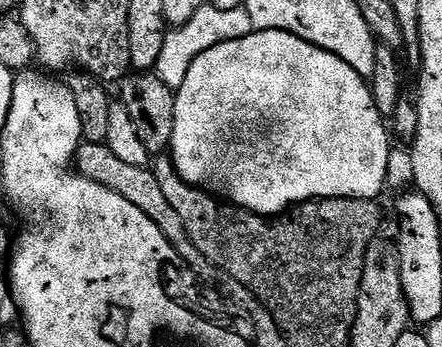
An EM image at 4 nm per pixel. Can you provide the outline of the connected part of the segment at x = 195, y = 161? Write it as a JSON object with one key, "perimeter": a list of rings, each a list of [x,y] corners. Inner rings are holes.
{"perimeter":[[[256,30],[243,39],[219,43],[196,56],[189,68],[185,82],[174,91],[176,120],[169,147],[169,157],[175,163],[175,171],[190,186],[200,187],[220,199],[226,200],[240,210],[251,210],[255,214],[274,216],[282,214],[300,202],[314,202],[316,198],[369,198],[378,199],[379,193],[387,186],[389,156],[393,149],[393,138],[388,123],[380,114],[371,95],[368,79],[359,75],[345,60],[330,54],[313,43],[306,42],[288,31]]]}

